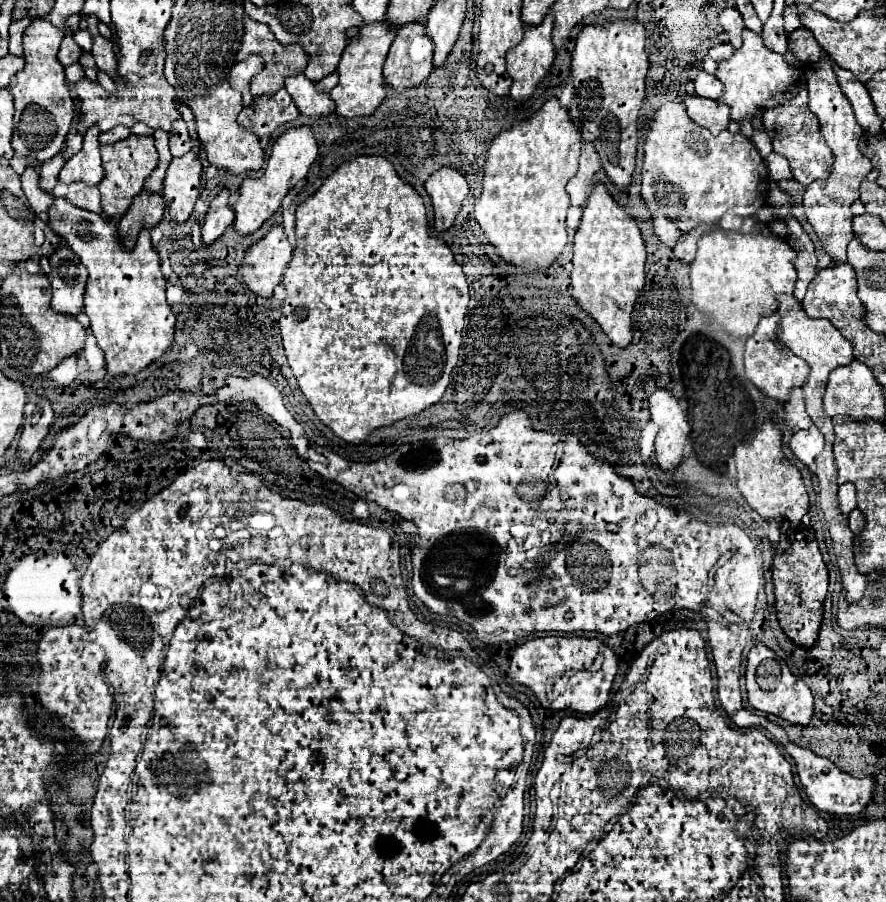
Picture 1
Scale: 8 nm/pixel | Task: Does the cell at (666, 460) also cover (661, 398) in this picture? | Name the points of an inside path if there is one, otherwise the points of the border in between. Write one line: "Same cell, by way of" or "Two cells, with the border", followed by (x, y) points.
Same cell, by way of (674, 451)

